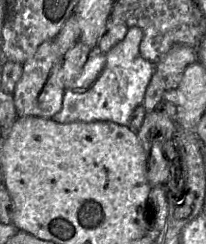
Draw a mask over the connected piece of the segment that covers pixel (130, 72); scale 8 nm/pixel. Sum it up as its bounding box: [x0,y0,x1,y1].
[52,28,156,126]

